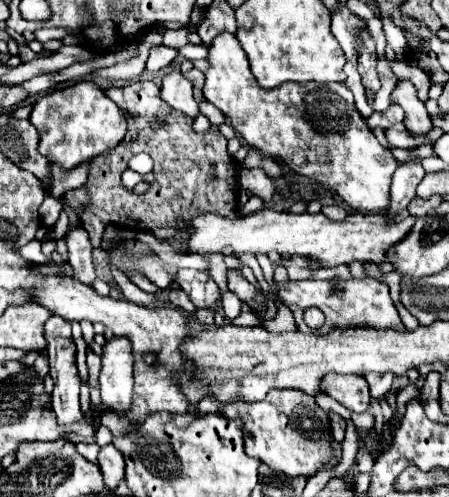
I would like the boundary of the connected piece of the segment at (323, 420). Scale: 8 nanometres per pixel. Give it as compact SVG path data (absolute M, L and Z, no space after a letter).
M270 390L262 402L234 402L220 412L244 422L246 454L262 460L274 472L282 472L290 478L310 478L324 470L332 460L334 438L328 412L316 404L314 396L304 394L302 390Z

